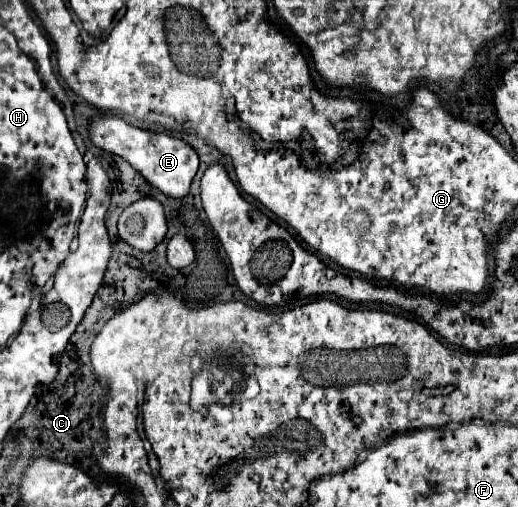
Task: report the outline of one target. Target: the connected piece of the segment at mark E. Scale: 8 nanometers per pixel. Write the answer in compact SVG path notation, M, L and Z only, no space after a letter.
M95 116L89 122L87 130L89 130L91 142L97 148L125 158L135 170L143 174L143 178L151 186L159 188L163 194L171 198L183 198L189 192L191 180L199 168L199 156L185 140L173 138L163 132L151 132L151 130L131 126L123 118L117 118L117 116Z

